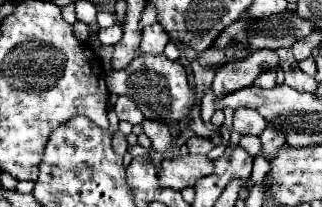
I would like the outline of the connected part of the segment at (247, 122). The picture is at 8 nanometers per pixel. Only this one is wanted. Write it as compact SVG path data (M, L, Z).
M236 109L234 111L234 121L232 121L232 129L238 131L240 135L260 135L266 129L266 121L262 117L258 117L258 113L254 113L252 109Z

